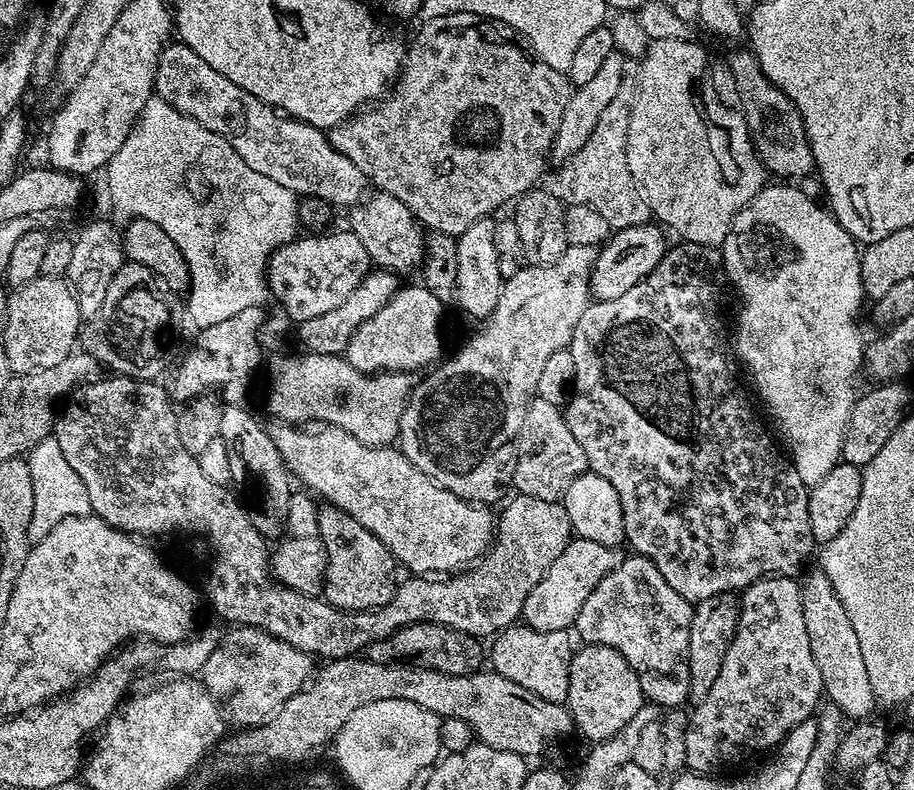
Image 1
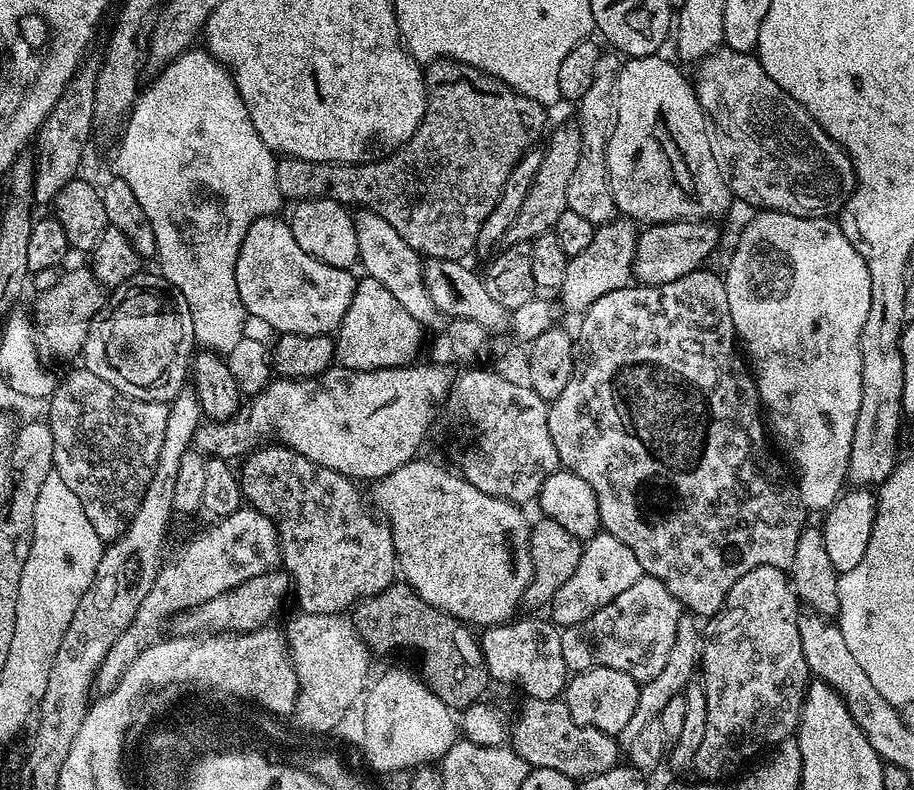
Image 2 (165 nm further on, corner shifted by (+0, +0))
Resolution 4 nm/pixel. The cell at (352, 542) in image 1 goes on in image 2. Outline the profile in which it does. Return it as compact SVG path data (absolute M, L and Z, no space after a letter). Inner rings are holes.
M268 442L263 446L253 447L251 451L243 457L242 463L244 463L244 465L239 465L238 468L240 489L242 490L245 501L247 501L251 507L255 508L257 512L261 512L266 518L270 518L272 524L276 528L276 533L280 539L280 559L282 561L282 568L283 571L287 572L291 580L291 587L294 589L294 596L296 594L297 602L300 603L300 607L298 608L301 613L308 613L310 615L347 613L349 610L355 609L356 605L359 604L361 600L369 600L369 598L379 592L385 592L397 579L398 561L396 559L396 551L394 550L392 529L375 511L373 511L369 501L366 499L365 493L363 496L363 494L356 489L359 487L357 481L353 480L352 477L338 474L326 466L318 466L314 462L310 462L310 458L298 454L294 449L287 448L285 444L279 442Z

